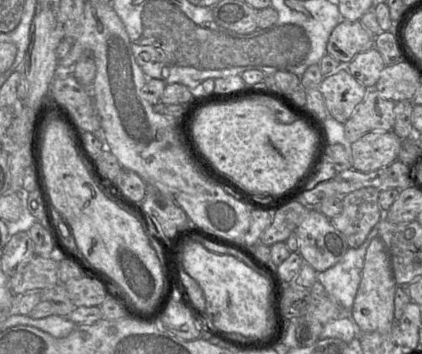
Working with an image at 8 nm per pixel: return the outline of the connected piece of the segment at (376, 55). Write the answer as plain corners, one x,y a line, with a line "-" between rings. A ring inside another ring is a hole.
373,47
357,54
347,65
348,72
366,88
375,88
385,67
379,51

